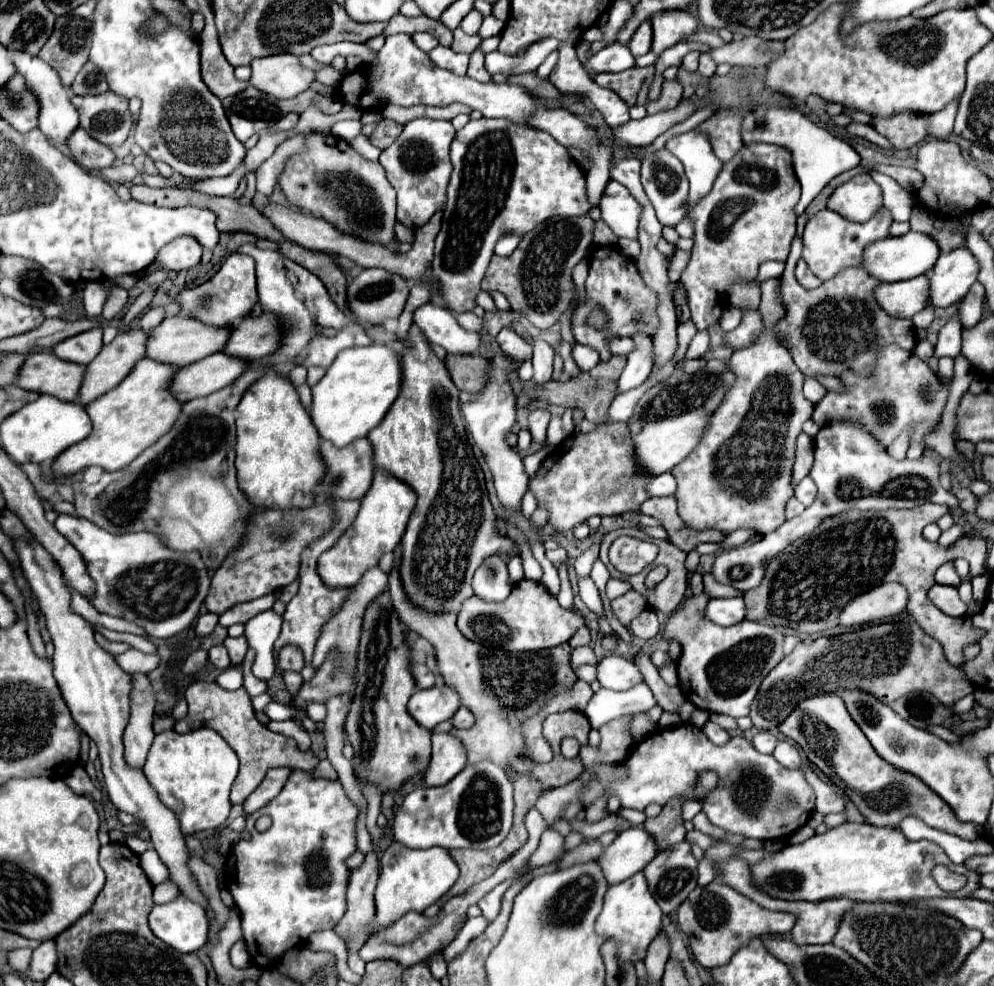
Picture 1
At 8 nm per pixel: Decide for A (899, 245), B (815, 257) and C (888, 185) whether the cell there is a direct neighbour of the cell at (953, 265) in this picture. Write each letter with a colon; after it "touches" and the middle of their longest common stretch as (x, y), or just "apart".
A: touches (934, 265)
B: apart
C: apart

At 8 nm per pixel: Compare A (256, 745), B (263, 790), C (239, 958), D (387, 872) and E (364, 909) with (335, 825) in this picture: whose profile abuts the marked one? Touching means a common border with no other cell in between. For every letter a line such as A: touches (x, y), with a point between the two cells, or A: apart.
A: touches (302, 769)
B: touches (274, 797)
C: touches (247, 950)
D: apart
E: touches (345, 899)

